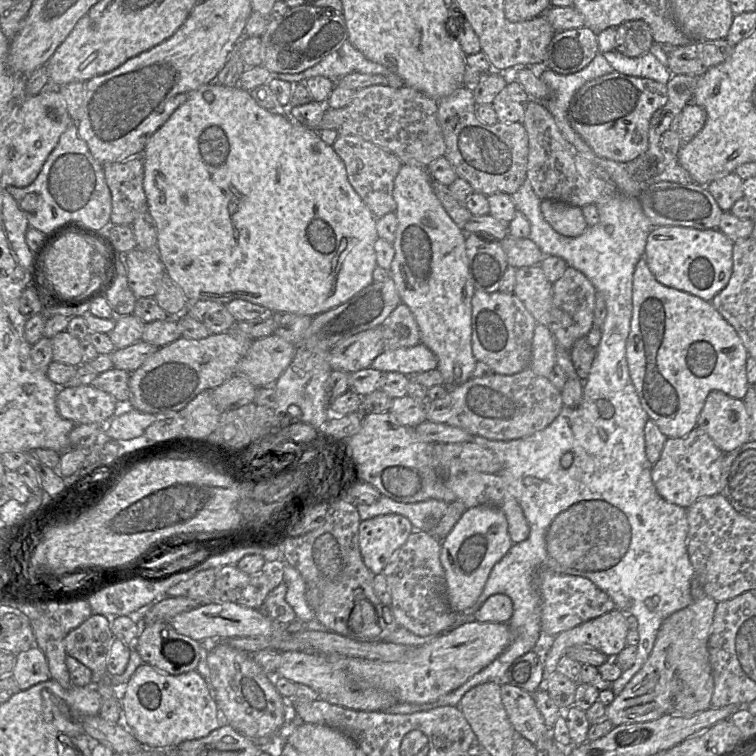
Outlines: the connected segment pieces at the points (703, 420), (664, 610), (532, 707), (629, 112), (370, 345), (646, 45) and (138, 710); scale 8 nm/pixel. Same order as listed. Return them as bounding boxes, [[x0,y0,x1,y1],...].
[[698,390,750,453],[385,179,694,714],[500,682,552,753],[567,70,668,162],[330,326,385,373],[615,20,653,58],[120,664,220,749]]

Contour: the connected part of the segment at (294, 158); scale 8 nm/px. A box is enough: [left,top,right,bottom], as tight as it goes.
[142,82,379,317]

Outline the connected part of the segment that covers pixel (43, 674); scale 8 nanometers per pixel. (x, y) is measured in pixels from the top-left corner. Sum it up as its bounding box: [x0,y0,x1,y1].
[12,645,51,690]

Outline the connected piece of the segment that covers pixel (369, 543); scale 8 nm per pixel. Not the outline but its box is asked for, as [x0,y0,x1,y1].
[359,514,413,575]

